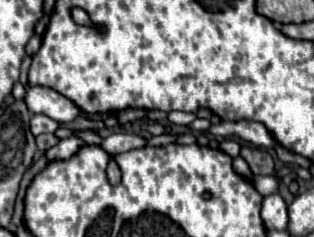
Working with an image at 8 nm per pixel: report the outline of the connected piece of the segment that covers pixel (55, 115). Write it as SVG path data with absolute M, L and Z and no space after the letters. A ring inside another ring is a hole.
M29 87L25 103L31 113L43 113L57 123L71 123L81 113L81 109L71 99L49 87Z

